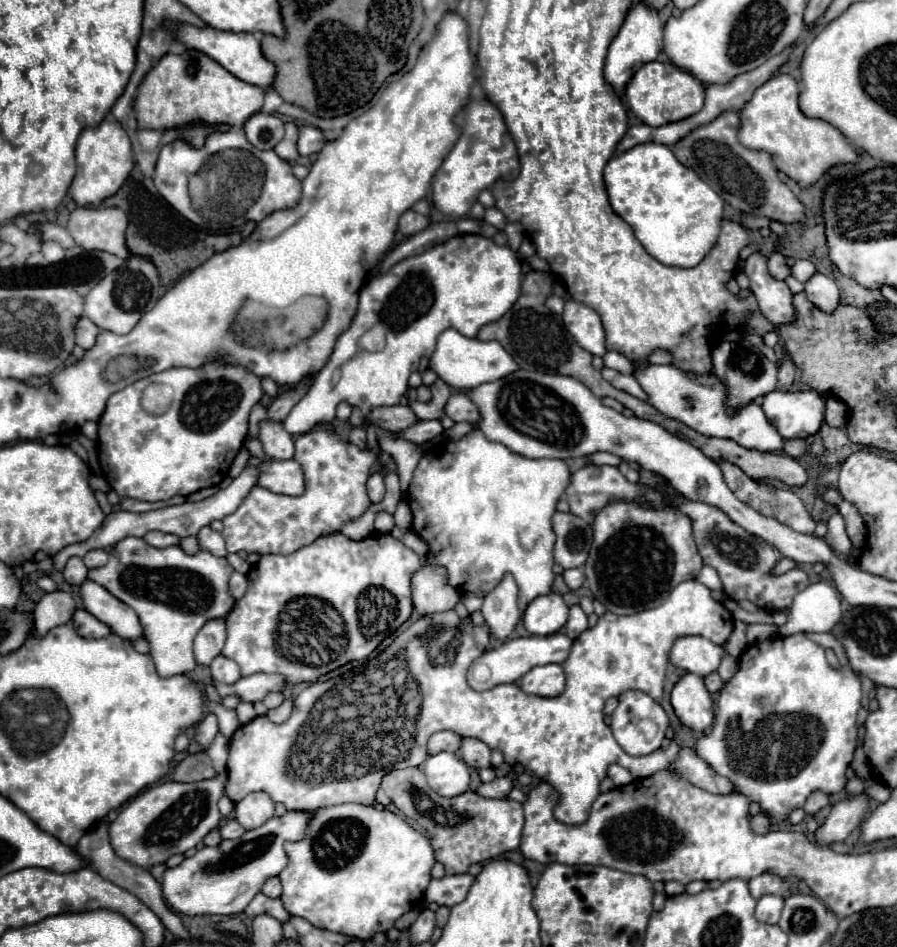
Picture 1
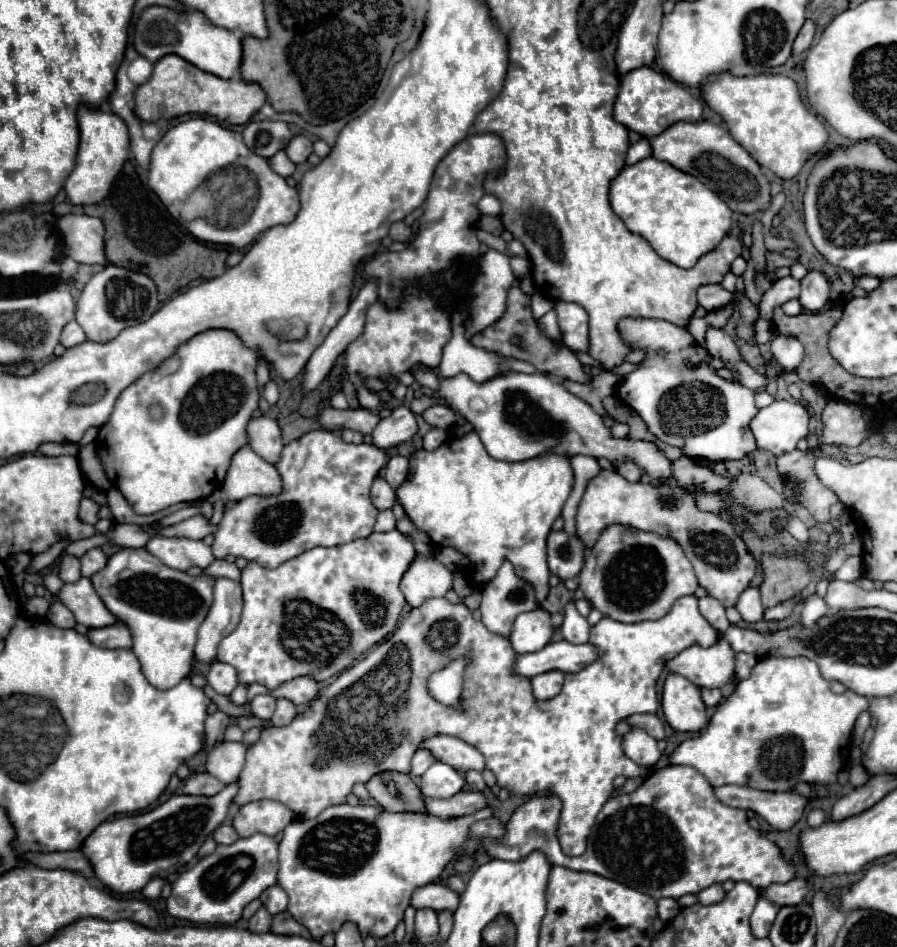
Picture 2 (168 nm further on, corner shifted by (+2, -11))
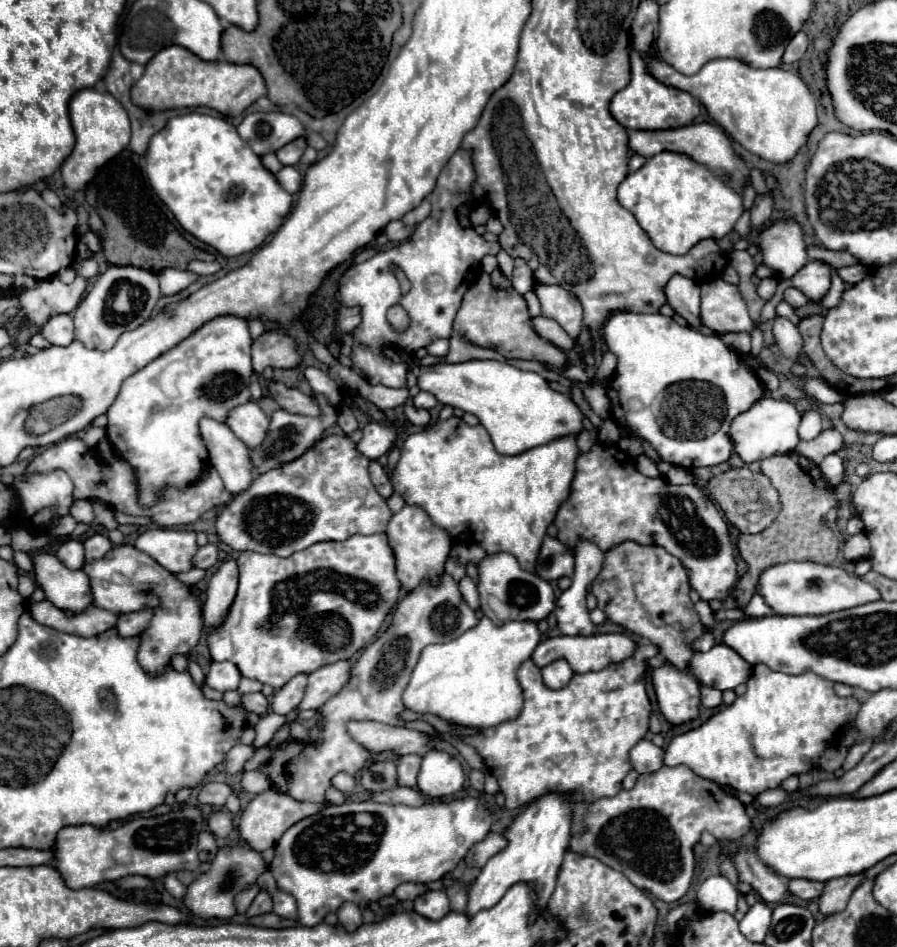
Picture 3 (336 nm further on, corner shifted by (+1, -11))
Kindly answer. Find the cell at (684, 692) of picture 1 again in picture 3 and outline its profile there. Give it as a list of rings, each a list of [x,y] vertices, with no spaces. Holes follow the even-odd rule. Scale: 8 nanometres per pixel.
[[[672,664],[652,670],[652,686],[658,698],[660,712],[672,724],[684,724],[698,716],[700,682]]]

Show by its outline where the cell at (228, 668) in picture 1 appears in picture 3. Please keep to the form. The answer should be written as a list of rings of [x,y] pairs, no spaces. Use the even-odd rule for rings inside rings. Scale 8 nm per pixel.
[[[212,662],[210,672],[206,674],[206,684],[218,692],[236,690],[242,674],[232,662]]]

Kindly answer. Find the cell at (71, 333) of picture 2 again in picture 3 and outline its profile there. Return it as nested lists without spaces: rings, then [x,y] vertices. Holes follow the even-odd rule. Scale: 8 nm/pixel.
[[[54,314],[46,324],[40,326],[38,334],[42,334],[50,344],[68,346],[74,340],[74,322],[68,314]]]

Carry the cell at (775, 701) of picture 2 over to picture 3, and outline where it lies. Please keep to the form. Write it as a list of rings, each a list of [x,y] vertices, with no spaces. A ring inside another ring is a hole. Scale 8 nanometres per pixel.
[[[756,664],[746,694],[736,698],[732,706],[720,708],[702,726],[674,736],[666,748],[664,764],[666,766],[684,764],[690,770],[694,770],[694,774],[698,774],[700,778],[712,780],[720,786],[730,784],[738,792],[748,792],[756,796],[764,790],[778,788],[780,782],[792,774],[802,774],[812,770],[816,766],[818,756],[830,744],[836,742],[844,724],[856,716],[858,706],[860,702],[856,698],[836,696],[834,684],[814,672],[790,676],[770,670],[766,664]]]

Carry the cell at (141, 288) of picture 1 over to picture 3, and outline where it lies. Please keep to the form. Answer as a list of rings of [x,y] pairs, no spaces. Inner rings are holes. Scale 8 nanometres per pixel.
[[[110,266],[104,274],[100,274],[78,304],[74,312],[74,326],[76,326],[76,340],[80,340],[86,348],[96,350],[110,350],[120,334],[138,328],[144,324],[160,298],[158,276],[150,270],[142,270],[136,266]]]

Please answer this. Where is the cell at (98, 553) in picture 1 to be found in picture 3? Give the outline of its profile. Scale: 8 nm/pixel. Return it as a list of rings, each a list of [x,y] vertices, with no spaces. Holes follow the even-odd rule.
[[[96,532],[96,534],[92,534],[92,536],[86,538],[84,548],[86,548],[86,562],[92,562],[92,560],[102,558],[112,548],[112,542],[108,540],[106,534]]]

